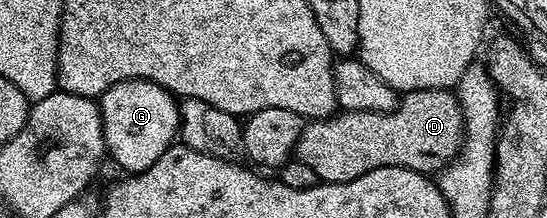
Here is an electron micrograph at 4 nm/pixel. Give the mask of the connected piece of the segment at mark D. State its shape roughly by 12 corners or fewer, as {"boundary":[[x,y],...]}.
{"boundary":[[451,89],[387,113],[308,120],[294,156],[326,183],[377,167],[431,175],[465,122]]}

